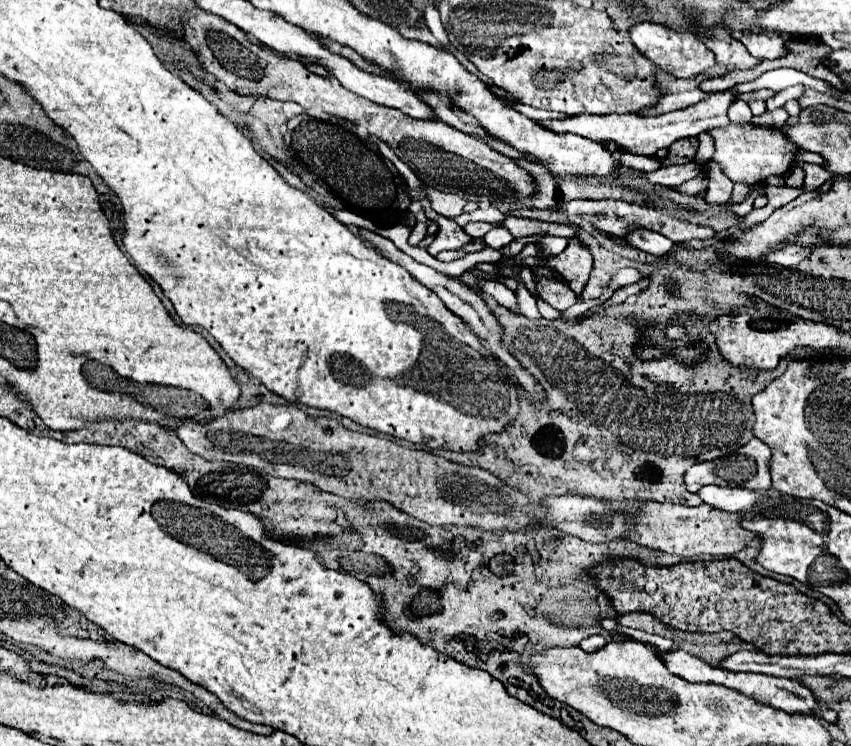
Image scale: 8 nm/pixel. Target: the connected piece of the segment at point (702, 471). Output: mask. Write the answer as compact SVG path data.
M752 438L748 444L740 446L736 452L726 454L718 460L708 460L702 464L692 464L686 470L684 484L688 492L698 492L702 486L716 484L716 486L742 486L746 490L754 492L766 492L770 488L770 448L758 440Z

